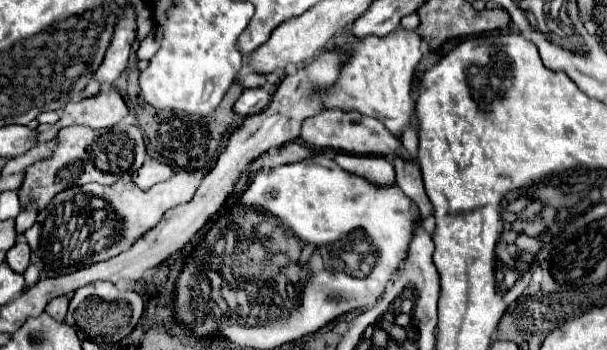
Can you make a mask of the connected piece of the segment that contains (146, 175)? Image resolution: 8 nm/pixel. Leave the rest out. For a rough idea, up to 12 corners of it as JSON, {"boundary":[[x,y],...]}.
{"boundary":[[149,158],[131,174],[147,190],[175,174],[171,164]]}

